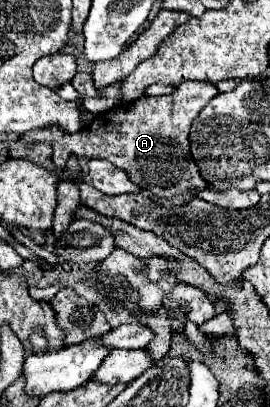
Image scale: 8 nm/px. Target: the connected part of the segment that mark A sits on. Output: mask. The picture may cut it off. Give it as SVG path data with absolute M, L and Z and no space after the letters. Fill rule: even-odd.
M182 82L174 88L168 96L150 96L150 98L138 98L136 102L128 102L124 106L112 108L100 116L96 116L84 130L76 134L54 134L48 138L46 132L26 132L20 136L20 142L34 144L34 142L46 142L52 146L52 160L58 168L66 164L70 154L78 158L104 158L118 168L122 168L128 178L144 188L146 192L152 192L160 198L176 198L190 194L198 188L210 188L210 184L200 176L196 162L190 156L190 140L188 132L198 116L198 112L204 108L206 102L210 102L218 94L218 88L214 84L206 82Z

